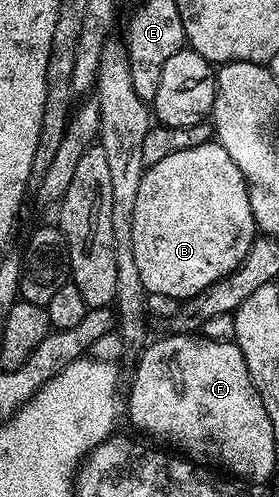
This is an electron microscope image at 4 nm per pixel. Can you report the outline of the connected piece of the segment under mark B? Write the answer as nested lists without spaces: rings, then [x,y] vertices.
[[[215,141],[195,145],[195,149],[179,149],[179,153],[171,153],[171,157],[163,157],[155,165],[145,168],[145,175],[139,184],[136,194],[134,213],[134,253],[135,262],[139,267],[139,278],[148,293],[164,293],[167,297],[175,297],[179,301],[190,299],[195,293],[210,287],[215,281],[227,277],[247,257],[247,249],[251,249],[255,236],[258,234],[257,223],[251,213],[251,201],[247,193],[247,185],[243,173],[239,173],[239,165],[231,161],[231,153],[220,147]]]

